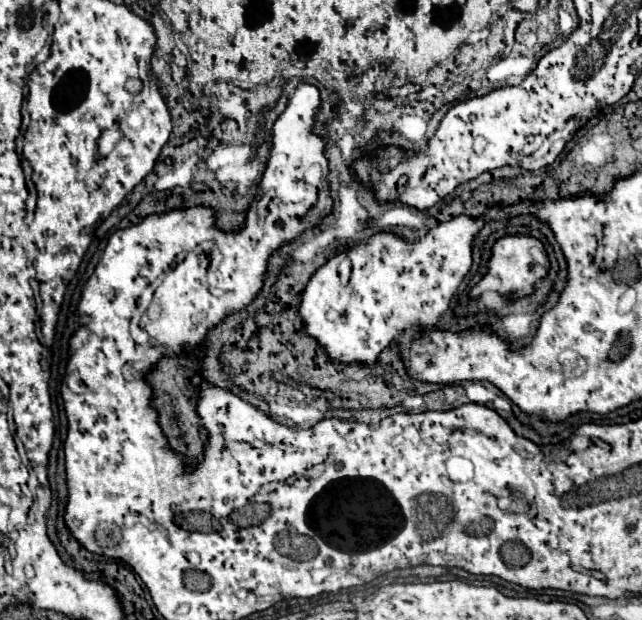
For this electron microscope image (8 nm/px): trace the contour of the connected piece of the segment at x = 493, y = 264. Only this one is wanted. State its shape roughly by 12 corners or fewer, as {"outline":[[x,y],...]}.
{"outline":[[530,236],[494,244],[490,270],[470,298],[496,290],[504,298],[530,294],[548,266],[532,254]]}

